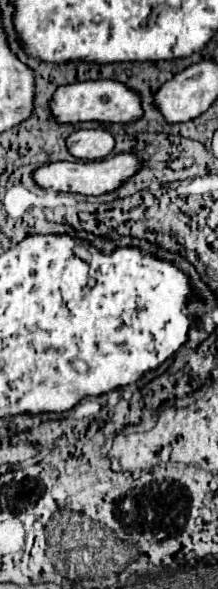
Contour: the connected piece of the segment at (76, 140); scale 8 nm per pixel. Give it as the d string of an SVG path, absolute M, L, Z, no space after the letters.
M80 129L74 131L68 141L68 151L76 159L104 159L114 149L114 137L106 129Z

